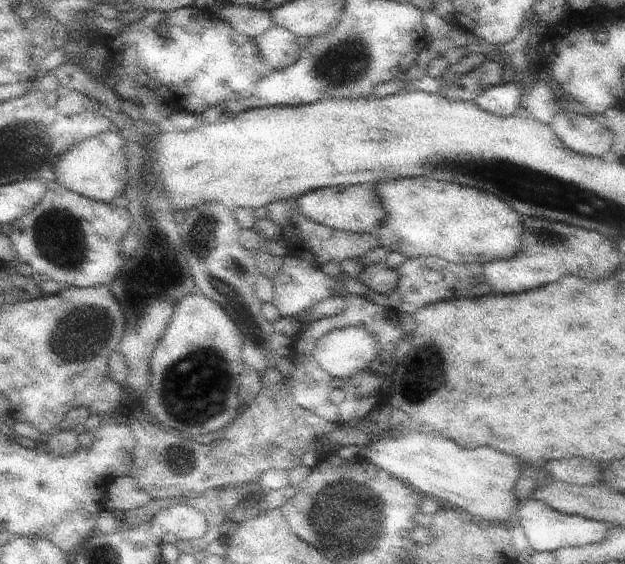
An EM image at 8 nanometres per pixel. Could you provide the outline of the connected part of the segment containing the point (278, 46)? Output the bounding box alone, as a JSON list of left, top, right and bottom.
[256,26,302,70]

